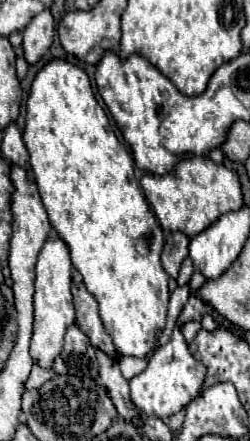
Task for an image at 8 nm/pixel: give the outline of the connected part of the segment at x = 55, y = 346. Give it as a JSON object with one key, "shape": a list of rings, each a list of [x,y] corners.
{"shape":[[[63,239],[47,241],[37,257],[37,277],[35,277],[35,297],[33,297],[33,335],[29,353],[35,365],[43,369],[53,369],[55,357],[63,351],[63,335],[69,325],[75,323],[73,295],[71,295],[71,259]]]}

